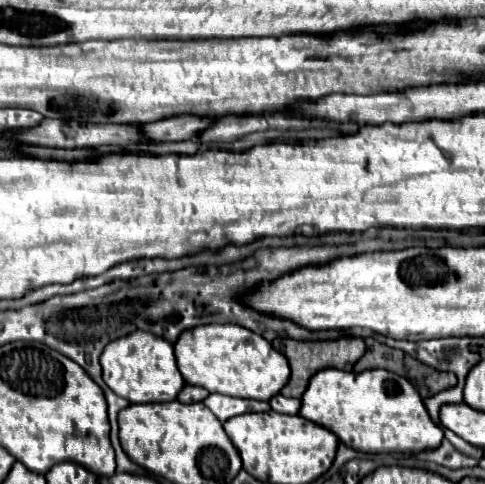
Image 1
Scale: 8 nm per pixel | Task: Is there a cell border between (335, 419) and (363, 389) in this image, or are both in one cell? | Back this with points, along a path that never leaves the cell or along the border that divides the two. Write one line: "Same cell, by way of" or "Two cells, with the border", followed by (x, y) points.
Same cell, by way of (342, 420)

